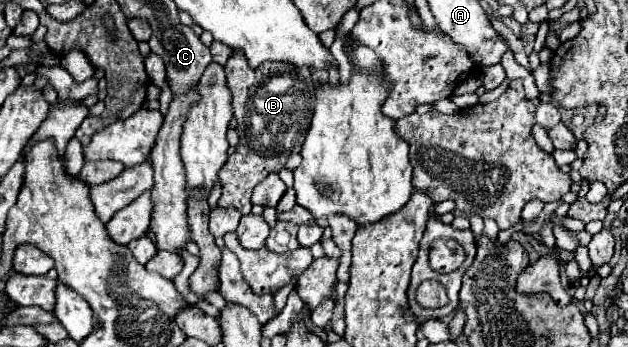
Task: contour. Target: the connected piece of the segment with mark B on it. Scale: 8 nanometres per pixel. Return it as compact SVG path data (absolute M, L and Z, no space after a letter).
M233 54L225 64L227 84L233 92L233 110L237 118L239 144L221 168L219 180L223 184L223 196L219 204L237 208L241 214L251 212L251 192L271 172L285 168L289 152L301 150L307 128L313 116L315 84L307 66L289 66L283 62L267 62L265 66L251 68L243 54Z

